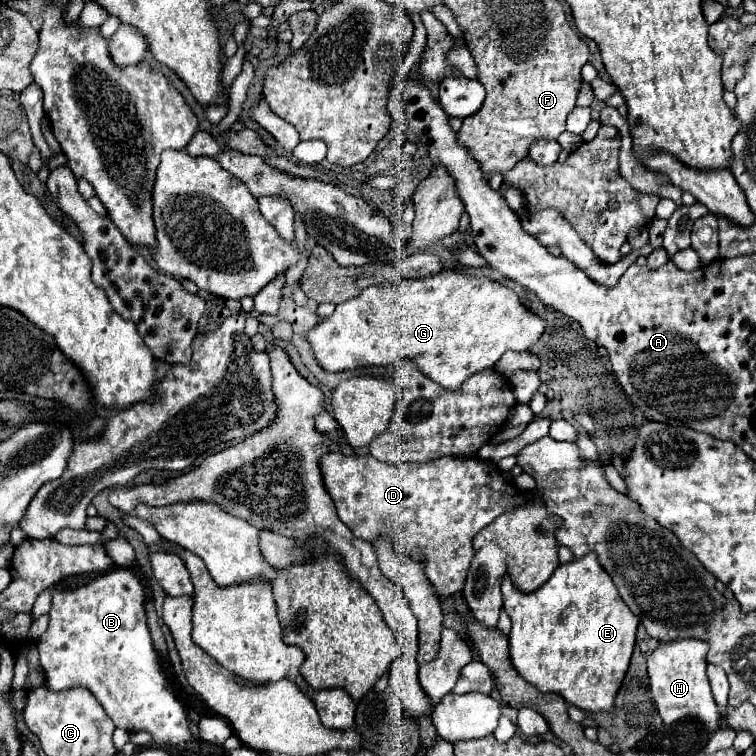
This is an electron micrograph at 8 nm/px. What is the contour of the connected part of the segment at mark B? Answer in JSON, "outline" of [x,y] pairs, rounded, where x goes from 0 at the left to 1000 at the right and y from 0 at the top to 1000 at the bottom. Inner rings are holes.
{"outline":[[[163,751],[142,757],[104,778],[89,780],[81,775],[70,775],[65,831],[52,844],[49,852],[54,868],[54,884],[60,892],[60,907],[67,915],[115,910],[131,926],[131,931],[139,937],[139,942],[144,944],[144,950],[155,963],[168,968],[197,968],[205,984],[242,992],[258,976],[250,966],[247,944],[237,931],[237,926],[231,923],[221,902],[221,894],[213,886],[197,831],[192,825],[189,794],[192,794],[189,775],[171,754]]]}

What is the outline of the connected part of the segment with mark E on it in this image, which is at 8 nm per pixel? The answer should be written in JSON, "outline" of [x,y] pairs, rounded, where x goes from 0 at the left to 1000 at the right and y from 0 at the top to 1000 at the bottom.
{"outline":[[[779,730],[771,738],[761,738],[761,743],[742,746],[729,759],[729,765],[705,783],[689,783],[668,759],[663,780],[665,804],[679,823],[673,836],[673,862],[684,889],[689,889],[692,897],[713,907],[718,915],[739,915],[753,931],[774,942],[808,939],[819,905],[829,889],[832,870],[837,865],[845,817],[829,804],[808,762],[790,743],[790,735]]]}

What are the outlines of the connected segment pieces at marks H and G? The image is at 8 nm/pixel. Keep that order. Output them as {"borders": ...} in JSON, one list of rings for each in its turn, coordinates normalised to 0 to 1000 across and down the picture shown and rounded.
{"borders":[[[[906,844],[898,849],[877,849],[872,852],[856,873],[858,907],[869,931],[869,939],[880,958],[890,958],[903,947],[922,947],[935,966],[946,966],[951,955],[951,937],[943,926],[940,907],[933,892],[935,884],[935,862],[938,852],[919,844]]],[[[586,354],[573,365],[483,381],[475,392],[446,402],[443,413],[409,439],[406,450],[433,492],[528,481],[544,474],[583,513],[604,516],[623,495],[652,487],[665,466],[700,463],[718,437],[721,423],[694,407],[671,378],[604,354]]]]}

